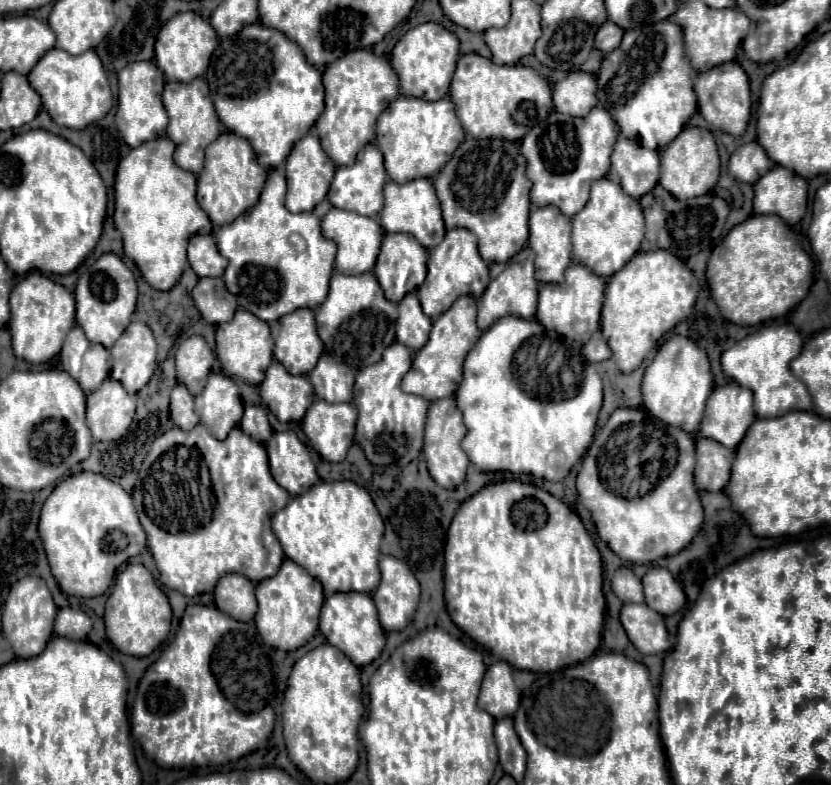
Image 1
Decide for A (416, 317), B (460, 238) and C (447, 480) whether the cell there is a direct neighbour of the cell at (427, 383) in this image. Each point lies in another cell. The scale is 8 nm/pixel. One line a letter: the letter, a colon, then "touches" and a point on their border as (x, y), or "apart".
A: touches (427, 338)
B: touches (455, 301)
C: touches (441, 398)

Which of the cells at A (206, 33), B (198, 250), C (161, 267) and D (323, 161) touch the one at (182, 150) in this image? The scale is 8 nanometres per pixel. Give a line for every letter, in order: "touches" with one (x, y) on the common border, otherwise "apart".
A: touches (183, 82)
B: apart
C: touches (174, 157)
D: apart

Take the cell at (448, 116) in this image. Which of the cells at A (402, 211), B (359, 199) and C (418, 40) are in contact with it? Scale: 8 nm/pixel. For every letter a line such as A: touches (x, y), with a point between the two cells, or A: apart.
A: touches (410, 179)
B: touches (383, 159)
C: touches (423, 98)

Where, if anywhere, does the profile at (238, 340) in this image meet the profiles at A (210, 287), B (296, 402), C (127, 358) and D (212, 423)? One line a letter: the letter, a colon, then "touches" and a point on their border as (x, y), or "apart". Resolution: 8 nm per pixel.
A: touches (229, 320)
B: touches (265, 372)
C: apart
D: touches (227, 375)

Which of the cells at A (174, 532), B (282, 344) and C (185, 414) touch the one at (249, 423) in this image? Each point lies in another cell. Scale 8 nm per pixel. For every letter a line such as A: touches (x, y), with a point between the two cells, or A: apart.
A: touches (250, 436)
B: apart
C: apart

